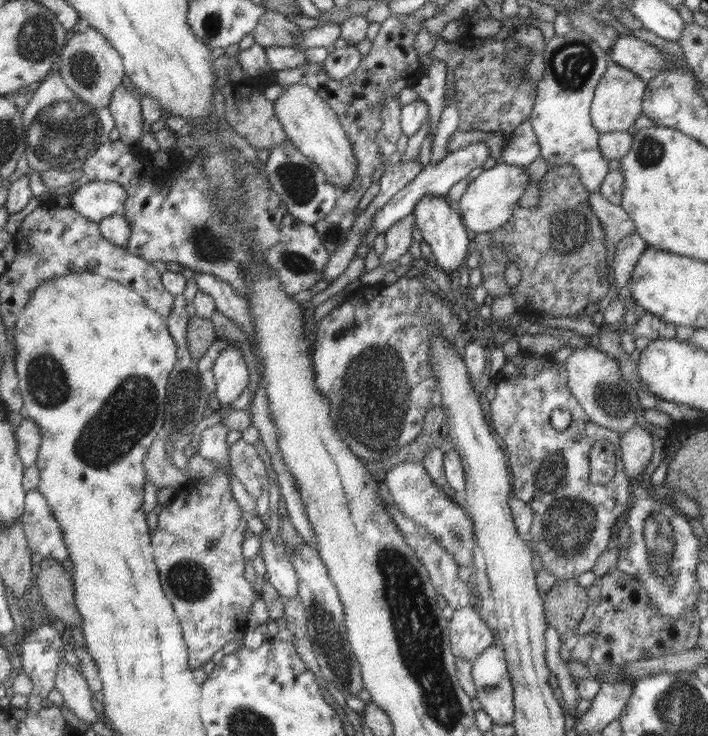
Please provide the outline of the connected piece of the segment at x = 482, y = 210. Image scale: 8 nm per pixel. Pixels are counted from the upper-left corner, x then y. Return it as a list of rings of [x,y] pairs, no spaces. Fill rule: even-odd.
[[[496,163],[484,171],[467,186],[460,201],[455,207],[461,214],[467,230],[476,233],[496,231],[512,218],[513,208],[519,204],[524,190],[528,188],[527,167]]]

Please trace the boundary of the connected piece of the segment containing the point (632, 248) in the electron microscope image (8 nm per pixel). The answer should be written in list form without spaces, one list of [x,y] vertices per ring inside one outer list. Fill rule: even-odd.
[[[636,233],[628,235],[617,244],[614,262],[610,267],[612,281],[617,287],[622,290],[626,289],[630,282],[633,268],[647,246],[647,242]]]

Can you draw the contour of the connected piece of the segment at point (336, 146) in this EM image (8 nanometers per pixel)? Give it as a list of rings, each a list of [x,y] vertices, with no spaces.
[[[292,84],[282,86],[282,89],[284,92],[273,103],[275,117],[281,122],[287,137],[303,155],[324,172],[330,184],[340,186],[342,188],[340,193],[345,193],[355,181],[357,160],[338,115],[308,86]]]

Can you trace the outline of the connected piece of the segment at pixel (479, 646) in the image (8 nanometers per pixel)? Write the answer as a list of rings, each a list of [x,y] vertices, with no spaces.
[[[473,604],[453,612],[449,621],[449,639],[456,657],[473,662],[483,650],[494,645],[495,633],[482,621]]]

